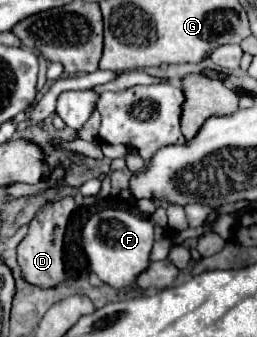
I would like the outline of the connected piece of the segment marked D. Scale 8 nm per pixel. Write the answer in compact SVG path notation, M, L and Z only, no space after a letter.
M63 198L57 204L41 208L33 216L27 236L17 246L17 262L19 262L23 278L29 284L39 286L39 288L53 288L53 286L59 286L61 282L67 280L65 258L63 258L63 236L65 236L65 228L67 228L67 222L69 222L73 208L75 208L75 200Z

